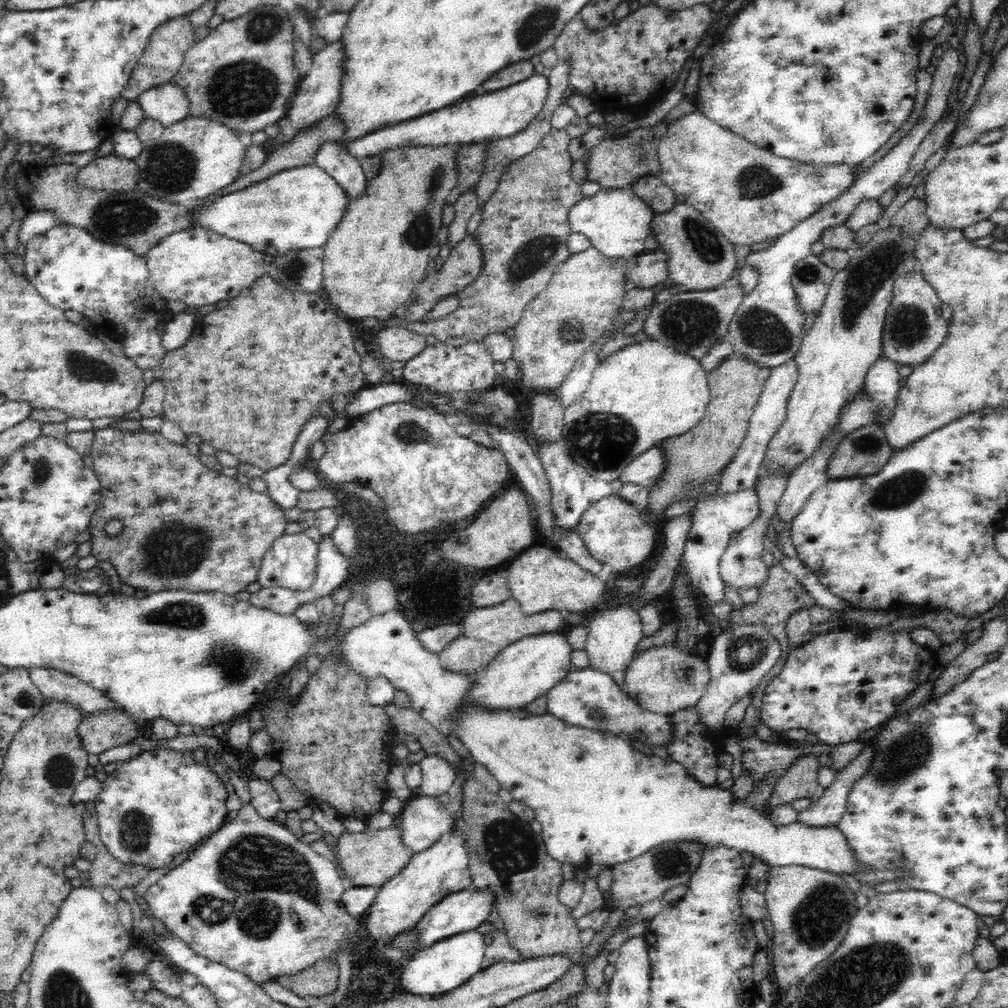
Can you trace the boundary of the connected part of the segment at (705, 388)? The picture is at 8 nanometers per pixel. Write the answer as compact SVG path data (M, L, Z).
M648 339L612 353L594 370L588 390L564 410L562 443L570 457L593 479L612 483L622 470L645 450L660 445L664 438L684 434L703 416L711 394L707 372L699 359Z

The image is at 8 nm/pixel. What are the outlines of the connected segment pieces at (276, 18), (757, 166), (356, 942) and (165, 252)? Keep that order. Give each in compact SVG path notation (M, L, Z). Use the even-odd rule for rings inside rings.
M276 5L258 6L213 28L188 48L182 66L170 82L184 87L190 101L188 115L216 120L249 134L278 123L299 86L295 74L292 23ZM288 80L288 84L286 84Z
M695 111L676 120L668 127L658 146L661 180L675 192L682 194L688 206L696 208L728 241L734 245L751 246L769 239L777 239L795 228L802 220L818 213L826 204L853 185L857 165L804 164L780 158L768 149L760 148Z
M248 803L247 805L242 804L241 809L237 813L236 819L233 821L227 821L225 825L220 828L220 830L196 846L190 852L190 856L184 862L179 864L179 866L169 870L169 872L166 872L166 874L164 874L164 876L162 876L162 878L156 882L156 884L152 884L152 886L150 886L150 888L144 892L144 898L148 903L149 912L152 912L151 918L155 920L161 920L167 926L167 930L170 930L174 935L180 938L181 941L184 941L198 956L208 958L208 960L211 960L212 962L219 962L220 964L227 966L228 969L243 973L246 975L246 977L249 977L252 982L254 982L254 984L259 984L262 986L260 982L277 981L279 977L292 977L293 975L299 974L304 970L310 969L310 966L316 964L316 962L322 960L322 958L329 958L329 960L335 961L334 956L336 956L336 952L338 952L338 948L340 948L340 942L342 942L344 939L347 940L345 948L349 954L354 954L354 952L358 950L358 946L360 946L360 942L362 942L362 936L360 936L360 932L362 932L362 919L357 919L354 915L350 915L350 913L346 911L346 907L344 907L342 904L342 895L347 889L347 885L348 884L345 881L342 881L342 878L340 878L340 874L336 869L336 865L334 865L329 859L322 857L320 854L312 850L310 844L302 844L302 842L300 842L299 839L296 838L296 836L294 836L294 834L292 834L292 832L290 832L290 830L288 830L285 825L273 824L267 818L262 818L258 814L258 811L253 808L251 803Z
M200 226L162 238L144 257L156 290L168 301L182 301L187 307L222 305L267 274L261 252Z

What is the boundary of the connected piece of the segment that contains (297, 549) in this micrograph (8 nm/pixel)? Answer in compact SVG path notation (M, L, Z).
M304 532L296 534L284 533L277 538L265 552L261 560L257 581L261 588L290 588L290 590L308 590L316 578L318 544L310 539Z

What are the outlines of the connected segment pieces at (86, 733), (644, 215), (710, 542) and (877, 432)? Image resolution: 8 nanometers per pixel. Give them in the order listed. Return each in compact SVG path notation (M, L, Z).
M119 707L84 718L78 736L88 755L98 755L139 738L139 729L134 719Z
M628 184L624 188L602 189L589 197L580 199L568 216L572 233L580 233L590 239L592 247L608 258L636 257L645 250L644 243L651 232L656 213L648 203L638 198Z
M745 492L704 496L691 511L691 527L683 548L681 562L691 576L693 588L703 600L719 603L725 599L725 584L720 577L720 558L732 534L739 533L750 526L759 512L758 498Z
M882 425L856 428L834 448L826 475L836 480L878 474L893 452Z

